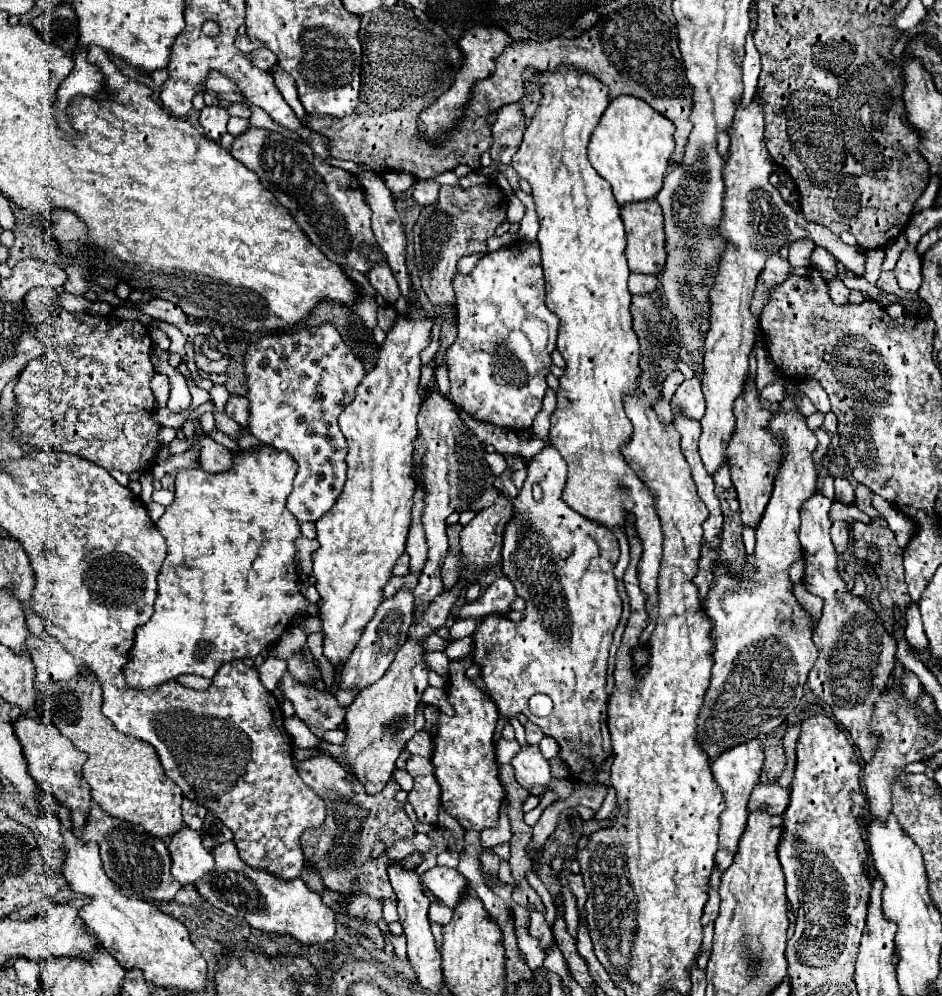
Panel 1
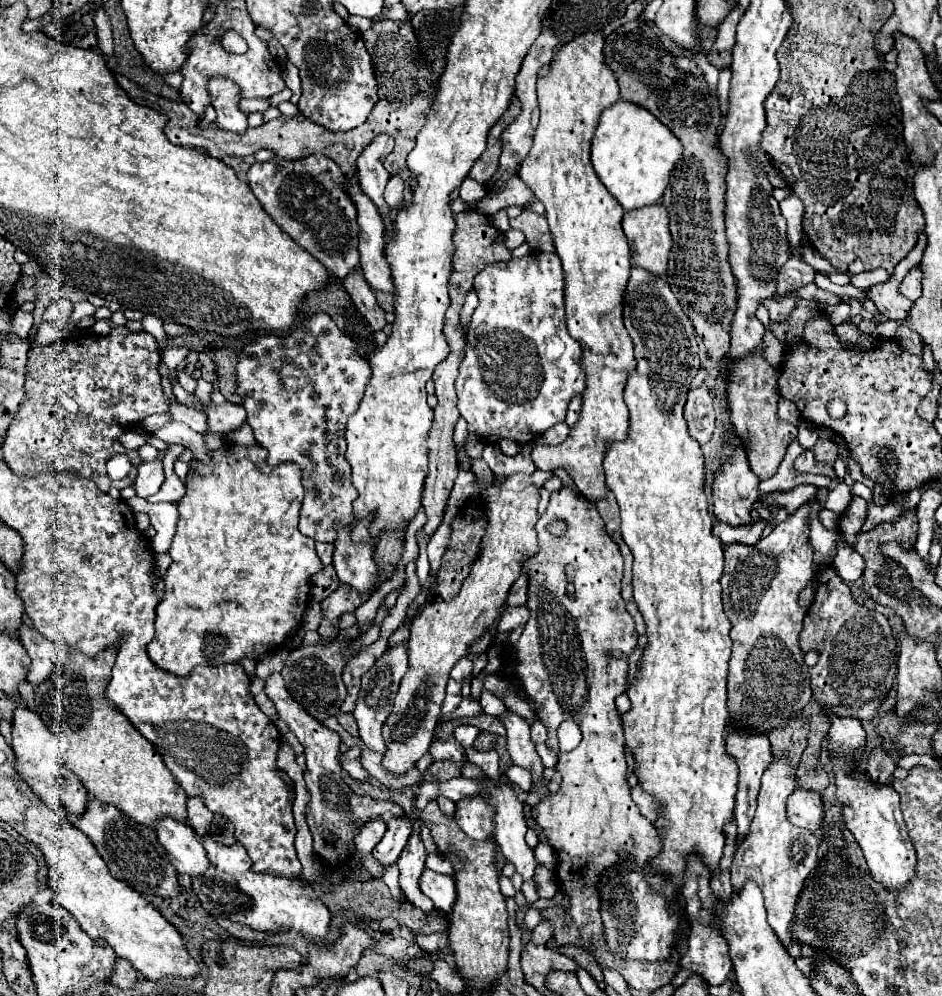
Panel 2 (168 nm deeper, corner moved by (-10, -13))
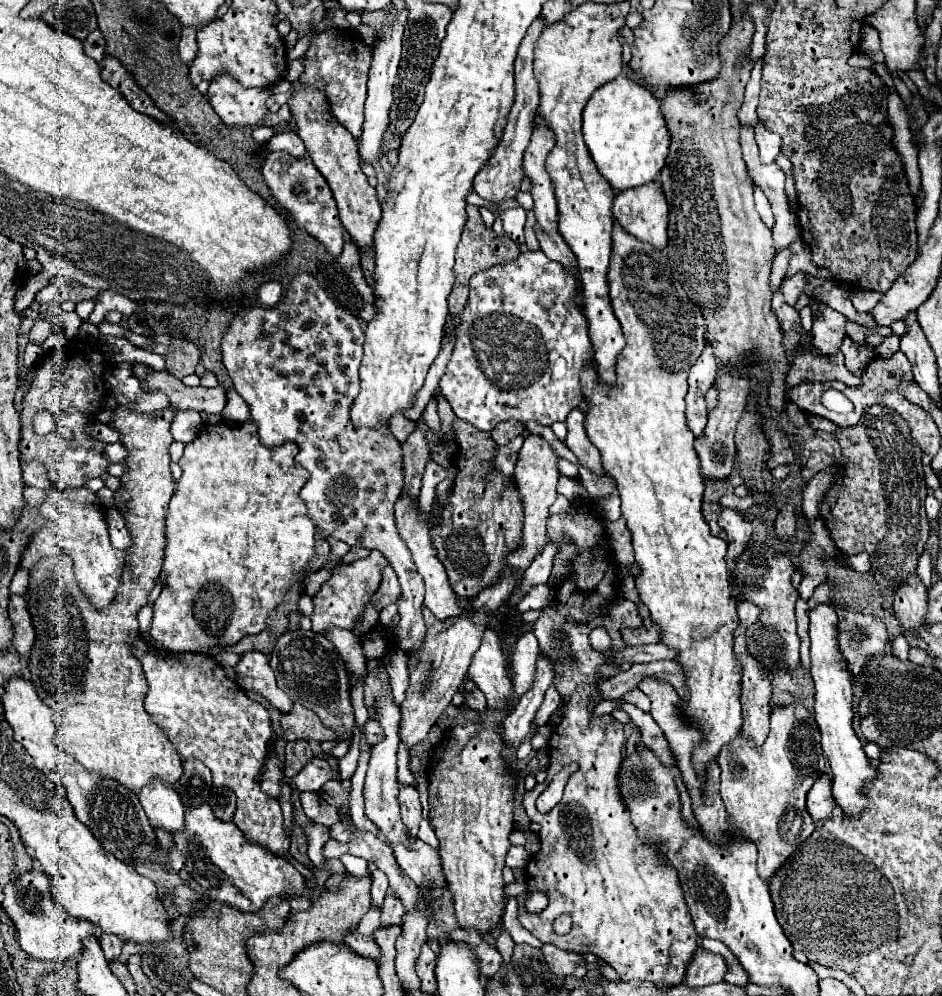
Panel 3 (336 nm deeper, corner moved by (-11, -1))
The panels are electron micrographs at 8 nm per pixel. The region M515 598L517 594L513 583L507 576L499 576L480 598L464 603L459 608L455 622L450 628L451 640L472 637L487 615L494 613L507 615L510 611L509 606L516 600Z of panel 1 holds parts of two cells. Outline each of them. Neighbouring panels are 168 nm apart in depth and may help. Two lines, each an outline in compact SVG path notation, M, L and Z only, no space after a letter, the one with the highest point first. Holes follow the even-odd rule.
M499 576L489 588L483 592L477 600L464 603L459 608L456 619L466 619L474 617L486 617L490 614L504 613L507 615L510 611L511 603L516 600L517 594L513 583L507 576Z
M474 617L466 619L455 619L453 626L450 628L451 640L459 640L460 638L472 637L479 627L485 621L485 617Z

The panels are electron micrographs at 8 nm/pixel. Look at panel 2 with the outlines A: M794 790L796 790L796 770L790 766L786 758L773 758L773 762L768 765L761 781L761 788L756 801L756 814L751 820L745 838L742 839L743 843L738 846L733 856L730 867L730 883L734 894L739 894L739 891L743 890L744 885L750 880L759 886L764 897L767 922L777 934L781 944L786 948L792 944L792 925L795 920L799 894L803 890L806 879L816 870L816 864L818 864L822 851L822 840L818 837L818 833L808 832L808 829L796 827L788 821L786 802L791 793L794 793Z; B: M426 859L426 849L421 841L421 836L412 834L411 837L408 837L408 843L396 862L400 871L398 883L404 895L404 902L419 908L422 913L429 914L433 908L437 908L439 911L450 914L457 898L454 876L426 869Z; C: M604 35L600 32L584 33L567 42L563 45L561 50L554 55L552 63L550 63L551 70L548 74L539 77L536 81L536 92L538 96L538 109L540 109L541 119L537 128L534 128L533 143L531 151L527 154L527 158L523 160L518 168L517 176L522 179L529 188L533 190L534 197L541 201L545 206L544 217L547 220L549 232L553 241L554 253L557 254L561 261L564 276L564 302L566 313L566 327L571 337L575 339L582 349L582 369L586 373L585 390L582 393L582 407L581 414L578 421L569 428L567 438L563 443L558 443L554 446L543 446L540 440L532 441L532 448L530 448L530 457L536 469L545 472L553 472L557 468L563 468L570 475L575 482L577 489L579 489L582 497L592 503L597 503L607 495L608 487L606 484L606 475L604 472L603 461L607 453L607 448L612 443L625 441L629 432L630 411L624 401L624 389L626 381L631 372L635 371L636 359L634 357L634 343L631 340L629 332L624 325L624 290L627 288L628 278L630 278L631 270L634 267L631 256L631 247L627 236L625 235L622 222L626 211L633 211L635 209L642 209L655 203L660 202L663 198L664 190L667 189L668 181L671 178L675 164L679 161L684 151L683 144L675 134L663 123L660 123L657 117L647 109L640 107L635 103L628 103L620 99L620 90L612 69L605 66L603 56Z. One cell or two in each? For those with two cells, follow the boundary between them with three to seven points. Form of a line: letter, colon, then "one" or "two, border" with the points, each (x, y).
A: one
B: two, border (425, 867), (418, 879), (418, 887), (434, 907)
C: two, border (619, 100), (611, 104), (599, 117), (591, 138), (589, 153), (593, 172), (625, 212)

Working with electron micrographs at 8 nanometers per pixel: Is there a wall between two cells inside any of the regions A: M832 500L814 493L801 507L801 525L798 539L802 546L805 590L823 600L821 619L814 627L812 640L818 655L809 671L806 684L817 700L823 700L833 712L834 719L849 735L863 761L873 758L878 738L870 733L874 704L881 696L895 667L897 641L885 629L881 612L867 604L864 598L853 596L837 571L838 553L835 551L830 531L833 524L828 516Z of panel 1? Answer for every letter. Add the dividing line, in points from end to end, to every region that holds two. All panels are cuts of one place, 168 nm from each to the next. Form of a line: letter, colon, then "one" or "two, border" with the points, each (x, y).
A: one

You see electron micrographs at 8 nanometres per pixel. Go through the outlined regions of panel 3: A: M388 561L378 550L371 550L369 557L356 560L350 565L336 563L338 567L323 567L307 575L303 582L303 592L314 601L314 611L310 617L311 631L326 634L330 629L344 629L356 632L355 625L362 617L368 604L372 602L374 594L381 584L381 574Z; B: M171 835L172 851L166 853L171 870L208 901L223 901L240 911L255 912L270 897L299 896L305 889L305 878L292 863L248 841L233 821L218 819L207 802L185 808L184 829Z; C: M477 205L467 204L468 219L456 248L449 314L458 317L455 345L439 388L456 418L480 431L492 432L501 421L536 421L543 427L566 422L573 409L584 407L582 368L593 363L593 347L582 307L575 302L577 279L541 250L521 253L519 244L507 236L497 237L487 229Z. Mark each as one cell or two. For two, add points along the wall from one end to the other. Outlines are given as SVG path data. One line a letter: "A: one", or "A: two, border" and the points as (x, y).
A: two, border (331, 569), (328, 579), (313, 595), (313, 598)
B: one
C: two, border (521, 254), (513, 260), (493, 264), (475, 273), (468, 281), (467, 300), (458, 316)

